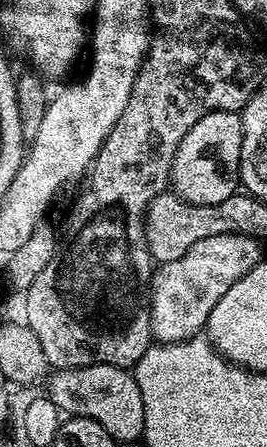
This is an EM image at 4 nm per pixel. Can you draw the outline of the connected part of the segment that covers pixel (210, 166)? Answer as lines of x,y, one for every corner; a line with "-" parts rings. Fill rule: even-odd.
209,112
183,138
171,169
171,188
188,204
218,204
239,188
243,122
235,112

